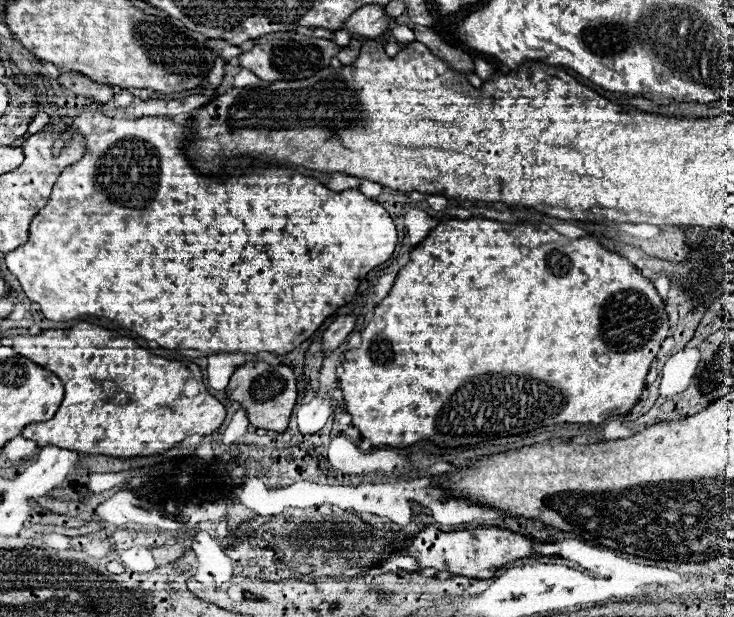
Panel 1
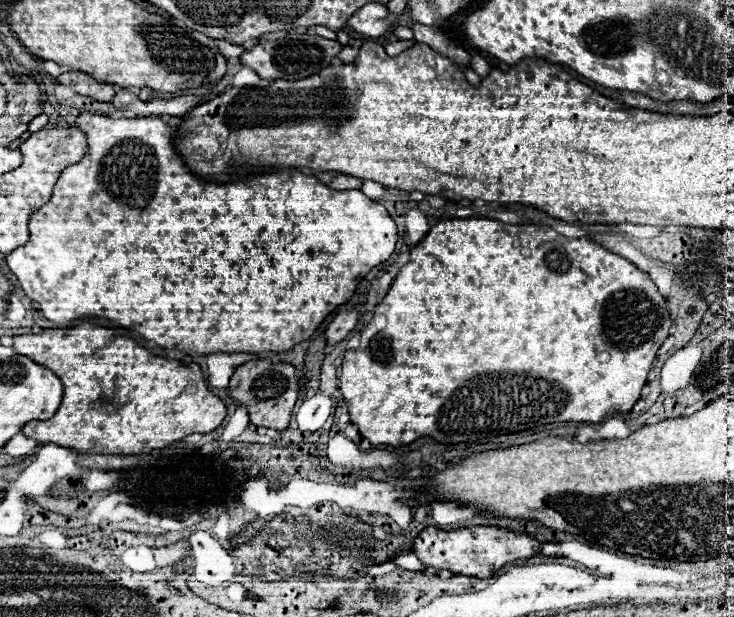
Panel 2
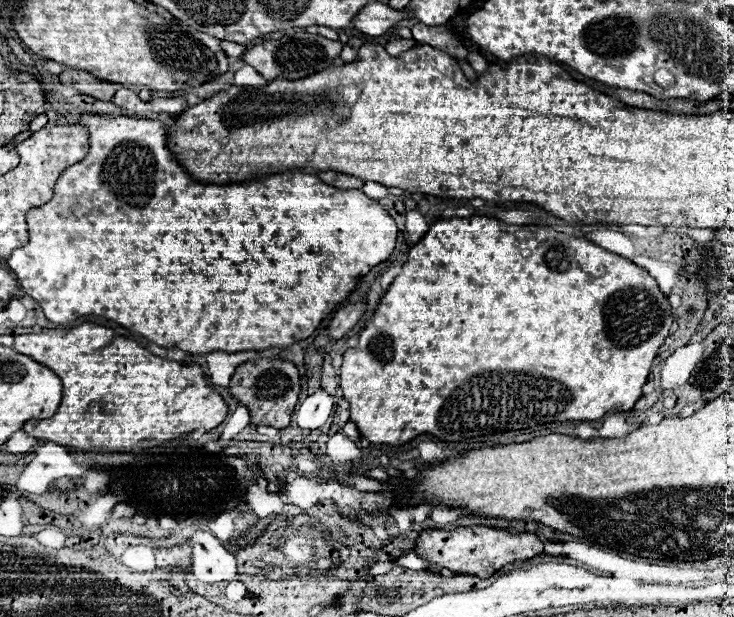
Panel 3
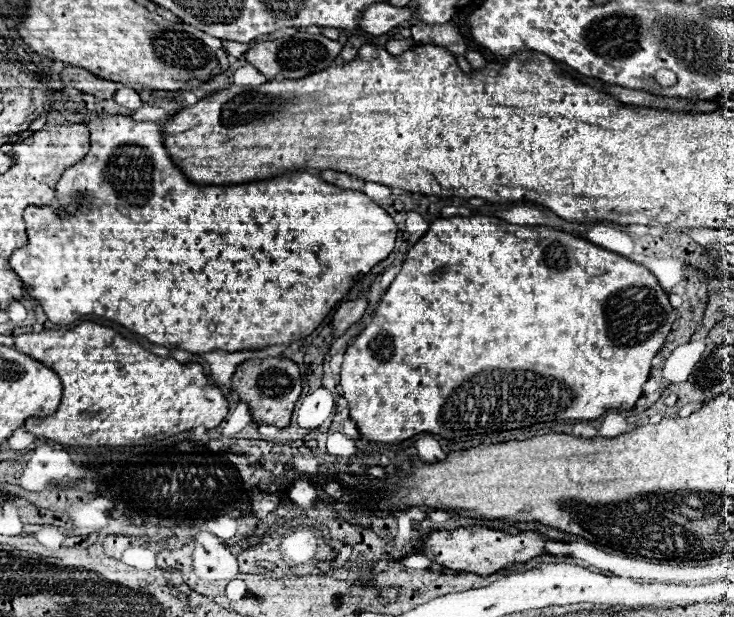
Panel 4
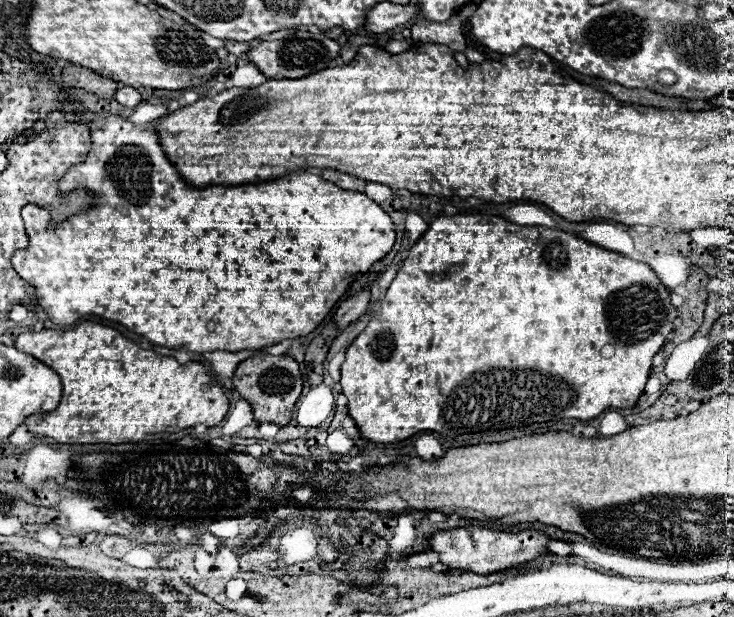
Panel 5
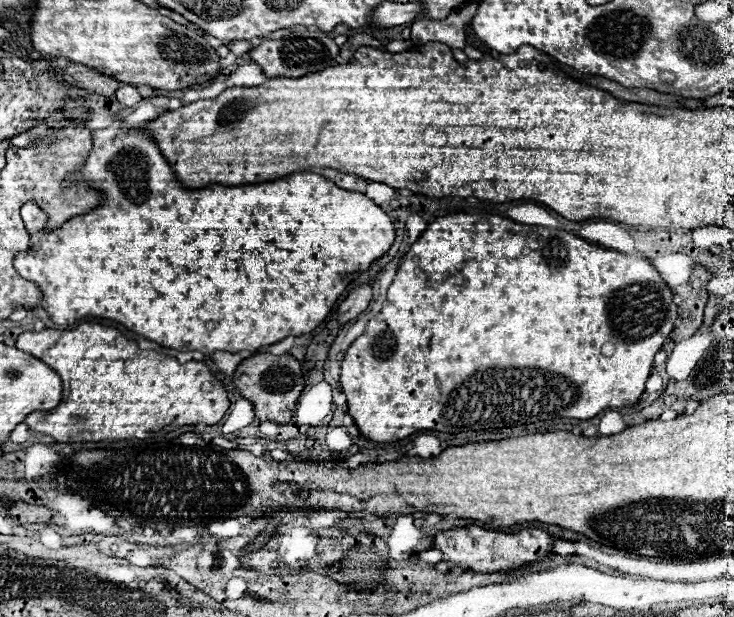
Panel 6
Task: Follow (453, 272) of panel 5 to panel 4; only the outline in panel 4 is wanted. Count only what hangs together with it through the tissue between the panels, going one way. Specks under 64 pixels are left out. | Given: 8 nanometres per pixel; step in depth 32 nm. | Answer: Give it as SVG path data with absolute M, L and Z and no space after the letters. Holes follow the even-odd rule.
M452 216L438 218L428 232L410 248L402 270L382 296L382 302L372 322L360 332L356 342L348 346L342 364L340 386L350 406L350 418L356 422L360 434L374 442L394 444L412 438L420 432L440 434L452 438L456 432L502 432L526 428L552 418L596 420L608 410L630 410L642 396L642 388L650 376L652 358L660 352L666 336L676 320L676 310L670 306L668 292L662 290L656 276L642 264L632 262L616 252L608 252L584 238L552 230L548 226L518 226L494 216Z

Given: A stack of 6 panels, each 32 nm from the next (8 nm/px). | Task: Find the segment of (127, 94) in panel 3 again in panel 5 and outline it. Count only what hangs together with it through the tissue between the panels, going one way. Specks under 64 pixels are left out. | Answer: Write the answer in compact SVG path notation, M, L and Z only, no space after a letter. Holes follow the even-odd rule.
M124 86L124 88L120 88L120 90L116 92L114 98L116 98L122 106L126 106L126 108L134 108L134 106L138 106L138 104L142 102L142 96L140 96L138 90L132 88L132 86Z

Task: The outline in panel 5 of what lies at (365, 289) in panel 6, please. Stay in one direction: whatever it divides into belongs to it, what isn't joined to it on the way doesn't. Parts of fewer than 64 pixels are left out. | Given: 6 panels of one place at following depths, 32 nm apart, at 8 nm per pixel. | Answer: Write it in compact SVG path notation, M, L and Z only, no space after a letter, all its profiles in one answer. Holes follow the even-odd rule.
M364 288L364 290L358 290L354 292L348 300L344 300L336 314L334 314L334 320L338 324L340 330L344 330L350 322L356 322L368 308L368 302L370 302L370 288Z

